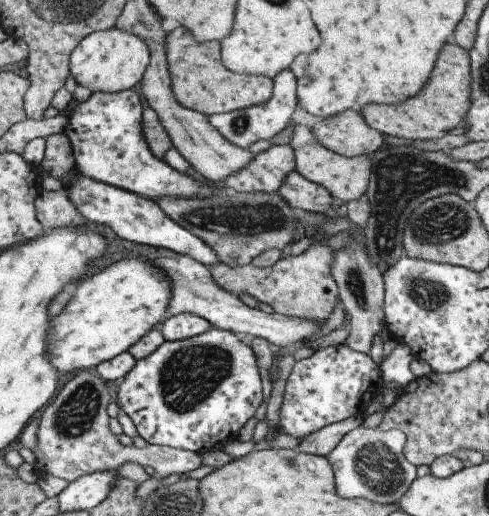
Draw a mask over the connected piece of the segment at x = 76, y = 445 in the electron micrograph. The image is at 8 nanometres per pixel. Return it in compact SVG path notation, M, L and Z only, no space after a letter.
M86 369L78 371L58 390L52 402L39 414L41 418L36 432L36 446L31 449L35 460L32 465L37 480L50 475L69 483L94 471L112 471L123 463L136 463L138 466L150 466L154 469L154 473L149 475L149 480L141 482L134 490L134 498L143 500L158 488L156 485L160 478L172 473L185 473L201 466L201 454L192 450L156 445L138 448L133 444L120 444L117 436L108 429L109 417L105 408L109 398L105 381L93 376Z

